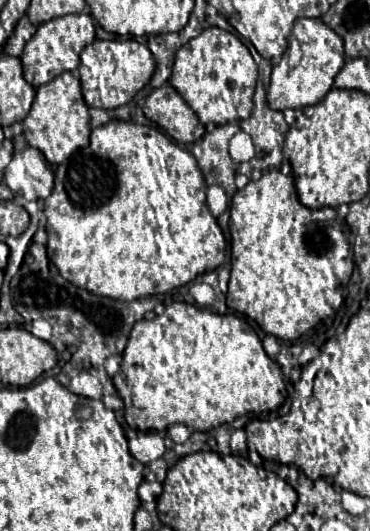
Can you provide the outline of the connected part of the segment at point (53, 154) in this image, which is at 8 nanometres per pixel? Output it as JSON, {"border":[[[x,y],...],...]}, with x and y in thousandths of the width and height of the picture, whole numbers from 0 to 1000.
{"border":[[[165,137],[143,153],[100,164],[78,217],[62,224],[62,254],[73,269],[105,281],[132,307],[170,307],[203,281],[241,273],[241,202],[224,190],[214,149],[192,137]]]}

